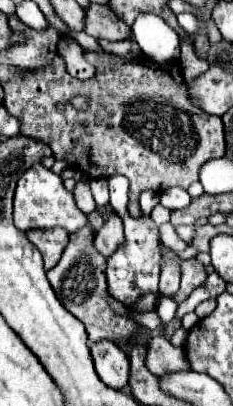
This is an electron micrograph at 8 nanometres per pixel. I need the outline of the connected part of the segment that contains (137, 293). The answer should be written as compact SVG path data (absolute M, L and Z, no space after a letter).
M114 175L108 179L110 183L110 205L124 221L124 235L126 243L108 259L106 279L108 279L108 293L124 303L126 307L136 305L142 295L158 293L158 279L160 279L160 249L158 249L158 227L152 223L150 217L132 219L126 211L128 203L128 179L124 175Z

